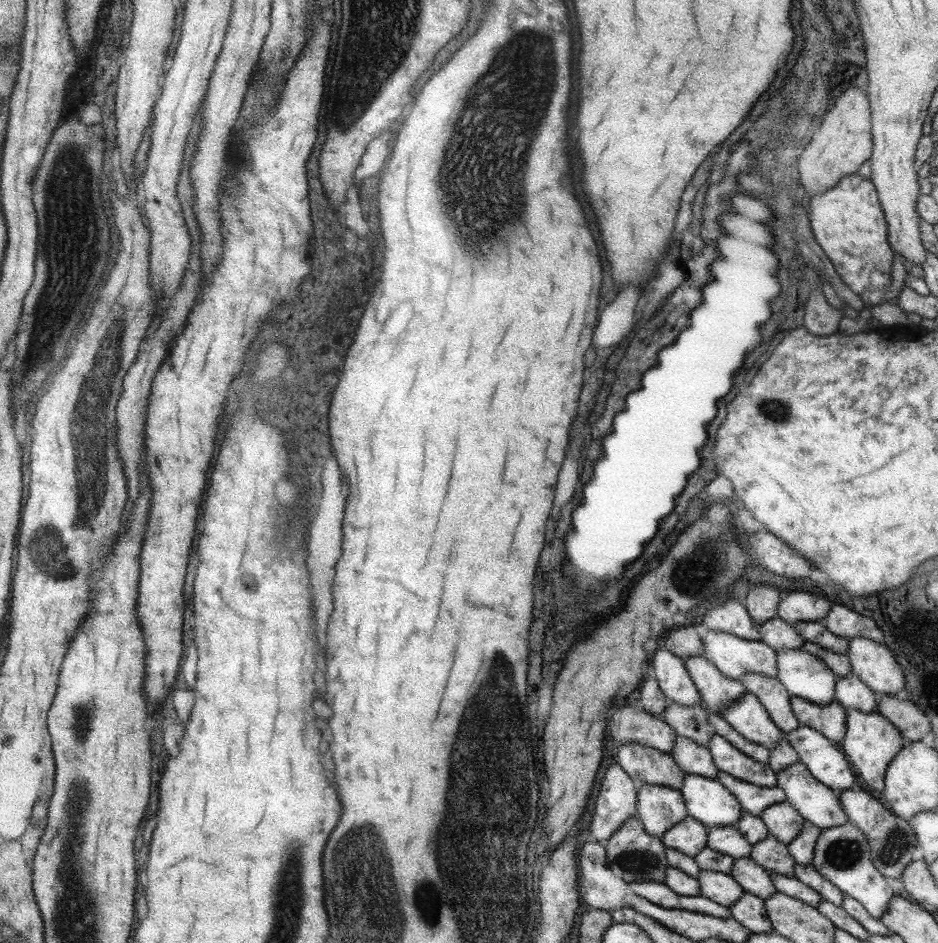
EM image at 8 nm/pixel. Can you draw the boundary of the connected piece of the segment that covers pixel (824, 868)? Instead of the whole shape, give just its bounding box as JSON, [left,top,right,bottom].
[810,822,894,919]

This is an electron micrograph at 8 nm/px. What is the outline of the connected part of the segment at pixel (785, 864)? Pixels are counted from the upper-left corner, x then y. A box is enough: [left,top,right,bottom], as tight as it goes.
[749,834,795,876]

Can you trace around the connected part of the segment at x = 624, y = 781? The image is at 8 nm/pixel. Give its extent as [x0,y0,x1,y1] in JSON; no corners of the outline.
[591,764,638,841]

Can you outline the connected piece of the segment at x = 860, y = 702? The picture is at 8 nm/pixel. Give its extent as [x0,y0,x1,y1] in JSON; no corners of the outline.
[835,674,877,713]

